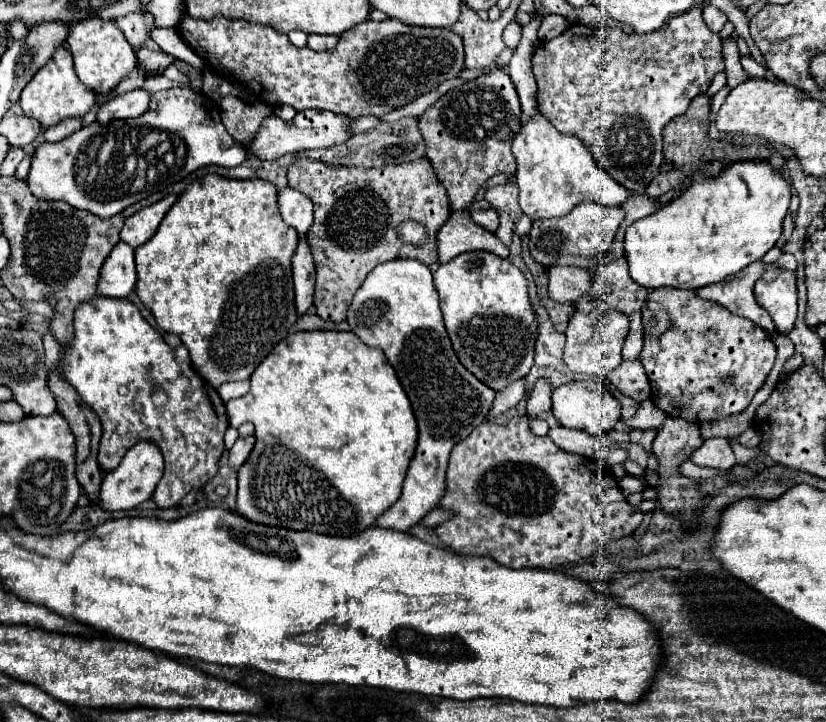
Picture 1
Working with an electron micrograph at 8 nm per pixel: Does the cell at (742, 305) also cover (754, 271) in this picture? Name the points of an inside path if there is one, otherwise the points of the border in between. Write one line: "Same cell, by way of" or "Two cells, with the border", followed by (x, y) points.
Same cell, by way of (741, 288)

